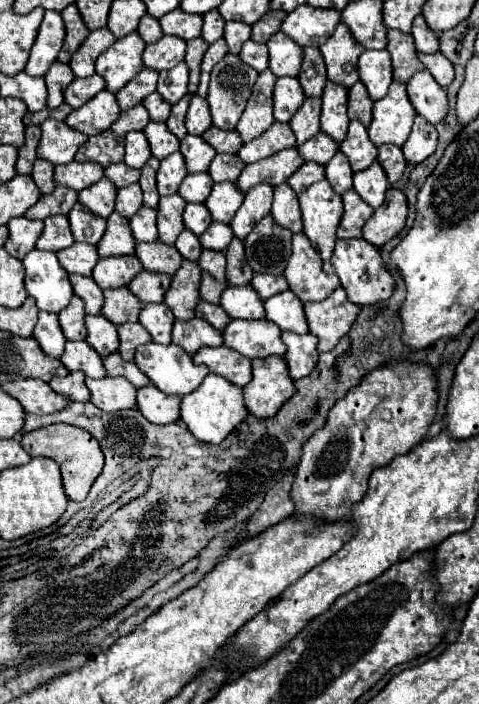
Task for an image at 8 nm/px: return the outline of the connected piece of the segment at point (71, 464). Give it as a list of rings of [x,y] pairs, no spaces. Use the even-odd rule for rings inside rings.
[[[57,423],[57,425],[39,427],[35,431],[23,433],[21,445],[31,457],[49,457],[49,459],[57,461],[61,475],[63,475],[65,493],[71,501],[83,501],[87,497],[93,481],[99,477],[99,473],[103,469],[103,453],[99,449],[97,439],[75,425],[65,425],[65,423],[59,425]]]

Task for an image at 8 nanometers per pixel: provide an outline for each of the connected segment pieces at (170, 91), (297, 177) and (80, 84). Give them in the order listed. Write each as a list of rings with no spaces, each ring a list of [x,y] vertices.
[[[179,63],[177,67],[159,73],[157,93],[171,105],[175,105],[181,97],[187,95],[187,65]]]
[[[303,163],[289,179],[289,187],[299,195],[301,191],[305,191],[309,185],[317,183],[325,179],[325,167],[323,165],[317,165],[317,163]]]
[[[91,75],[85,79],[73,79],[71,85],[65,89],[65,103],[77,109],[103,89],[105,89],[105,81],[99,75]]]

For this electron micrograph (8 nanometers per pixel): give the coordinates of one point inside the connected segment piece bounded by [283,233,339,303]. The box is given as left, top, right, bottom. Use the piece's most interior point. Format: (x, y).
(306, 279)

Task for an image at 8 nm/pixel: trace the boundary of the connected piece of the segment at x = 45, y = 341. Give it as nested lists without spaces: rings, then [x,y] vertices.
[[[39,311],[39,319],[33,331],[35,341],[39,343],[39,347],[43,349],[45,355],[49,357],[61,357],[63,347],[65,347],[65,335],[59,327],[59,319],[55,313],[47,313],[47,311]]]

